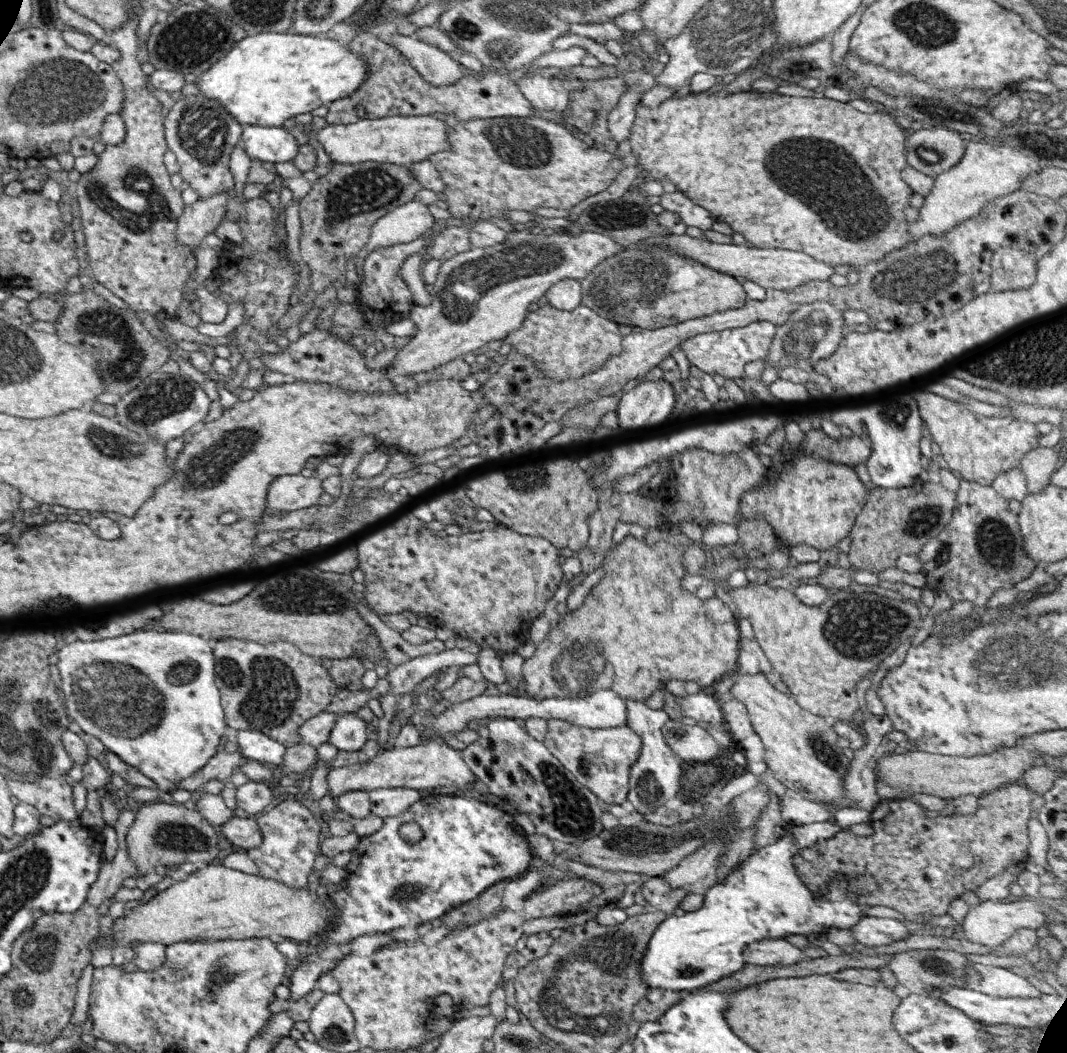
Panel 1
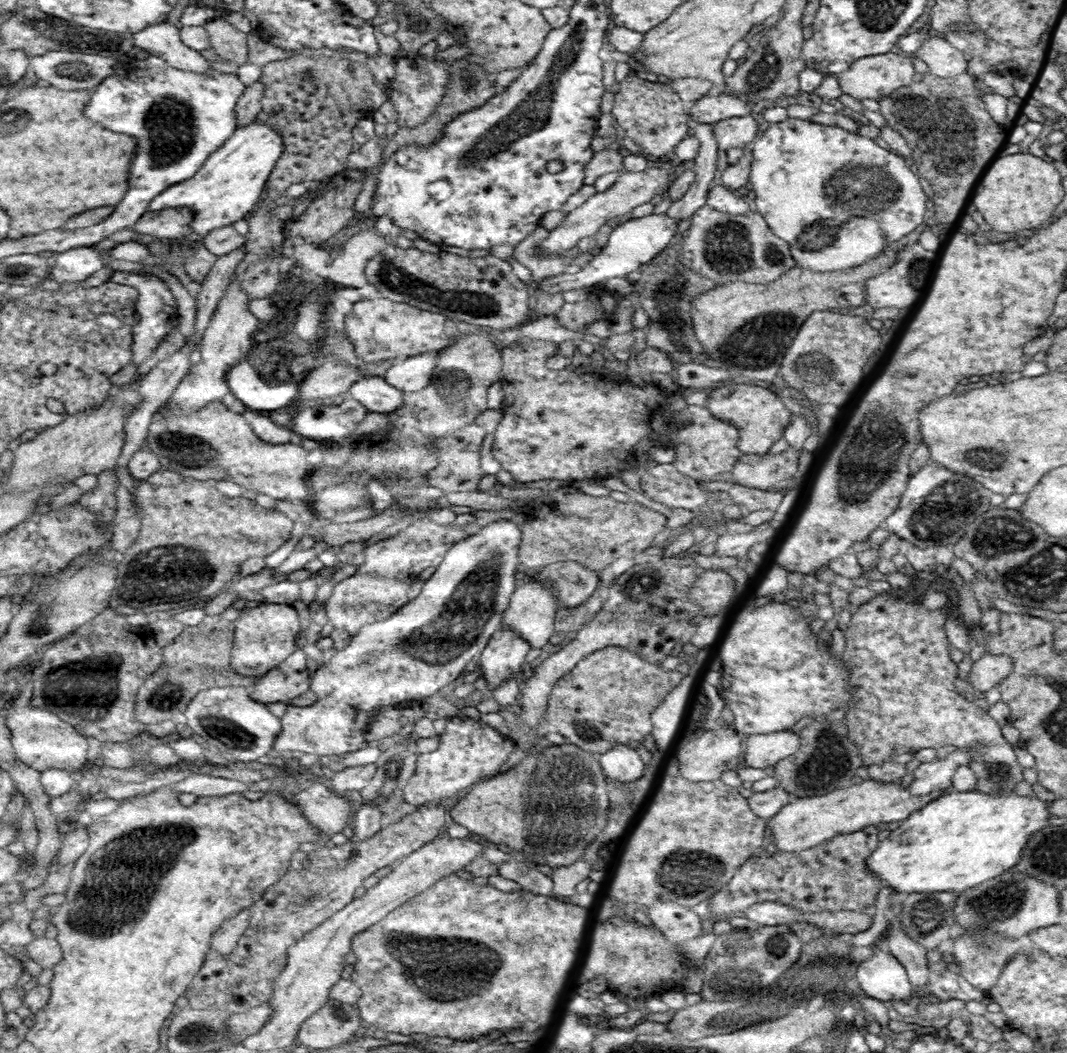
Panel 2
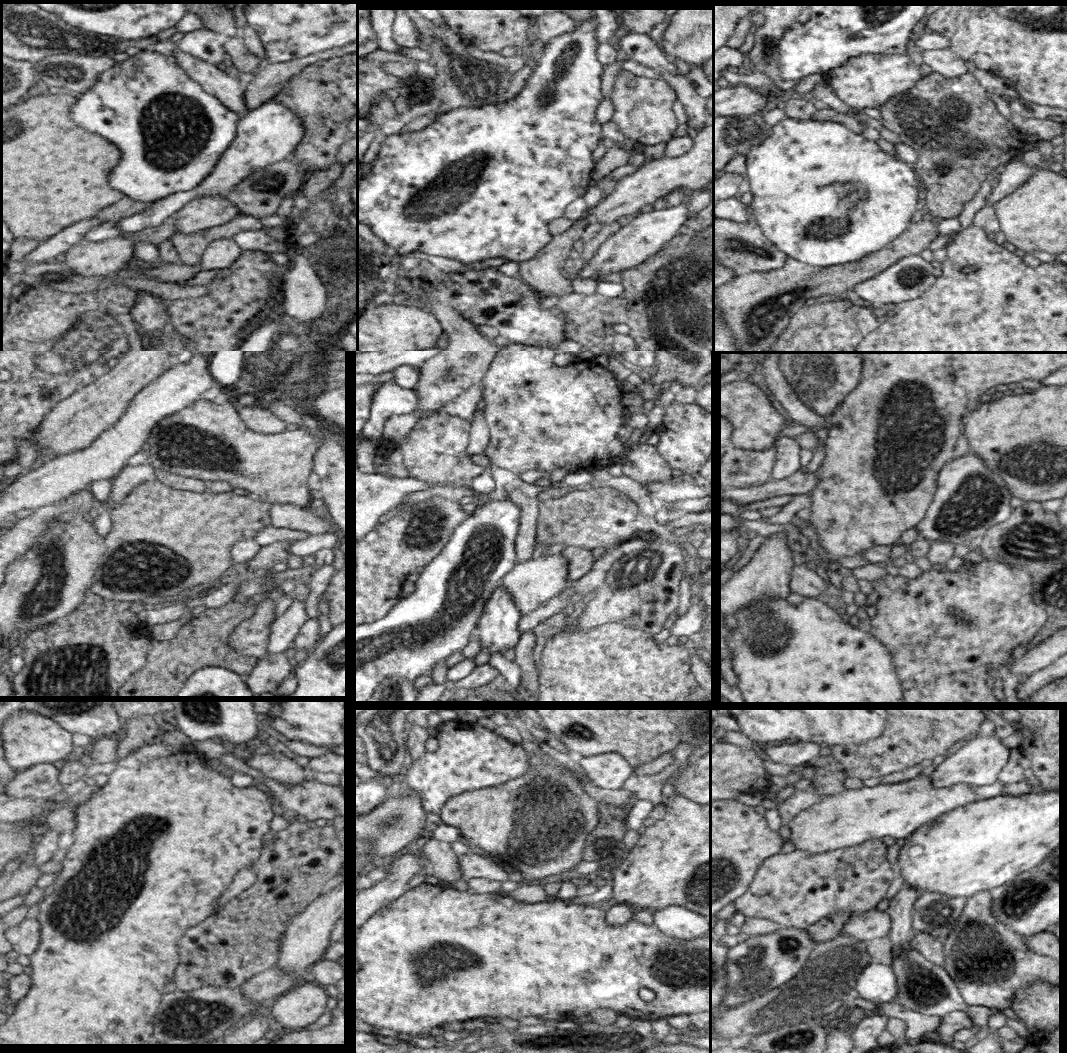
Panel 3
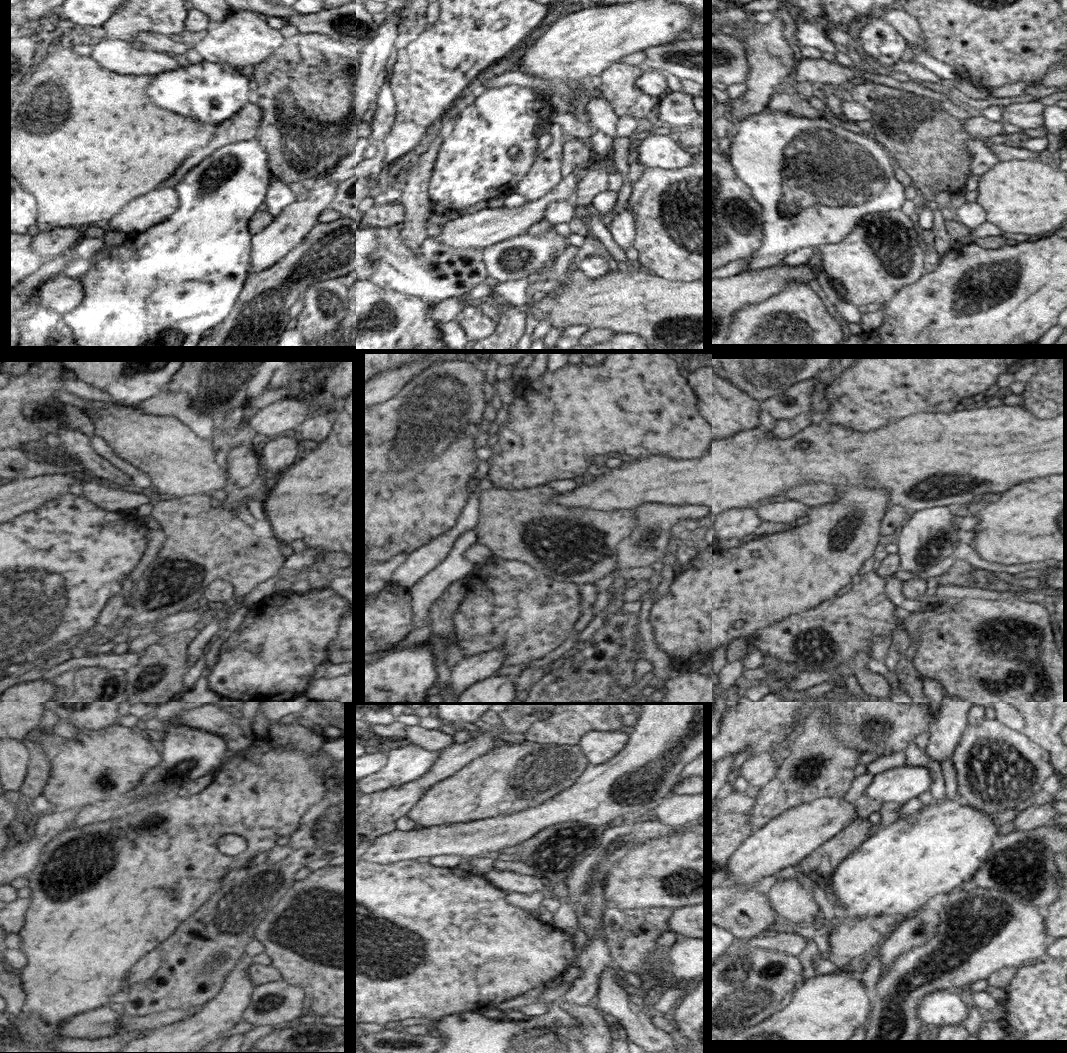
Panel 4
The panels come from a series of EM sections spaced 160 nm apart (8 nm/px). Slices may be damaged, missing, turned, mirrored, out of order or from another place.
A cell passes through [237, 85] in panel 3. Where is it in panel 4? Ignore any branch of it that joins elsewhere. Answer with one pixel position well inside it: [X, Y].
[158, 6]

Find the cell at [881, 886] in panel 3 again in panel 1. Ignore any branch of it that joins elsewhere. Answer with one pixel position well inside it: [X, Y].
[393, 86]

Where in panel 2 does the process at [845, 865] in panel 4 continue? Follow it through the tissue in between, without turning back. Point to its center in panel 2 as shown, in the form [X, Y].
[962, 839]

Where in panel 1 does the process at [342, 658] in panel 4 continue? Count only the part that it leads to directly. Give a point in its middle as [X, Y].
[698, 484]

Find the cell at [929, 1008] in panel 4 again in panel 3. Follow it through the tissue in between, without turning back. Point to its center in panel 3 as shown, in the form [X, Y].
[877, 985]

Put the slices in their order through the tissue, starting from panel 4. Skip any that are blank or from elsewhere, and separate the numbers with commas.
4, 1, 2, 3

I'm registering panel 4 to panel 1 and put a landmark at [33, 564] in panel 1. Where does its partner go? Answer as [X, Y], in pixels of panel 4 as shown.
[1012, 330]

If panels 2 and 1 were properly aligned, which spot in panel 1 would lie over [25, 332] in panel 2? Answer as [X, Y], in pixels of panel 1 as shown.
[922, 894]

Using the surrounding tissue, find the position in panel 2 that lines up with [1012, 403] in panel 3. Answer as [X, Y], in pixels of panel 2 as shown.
[990, 395]

